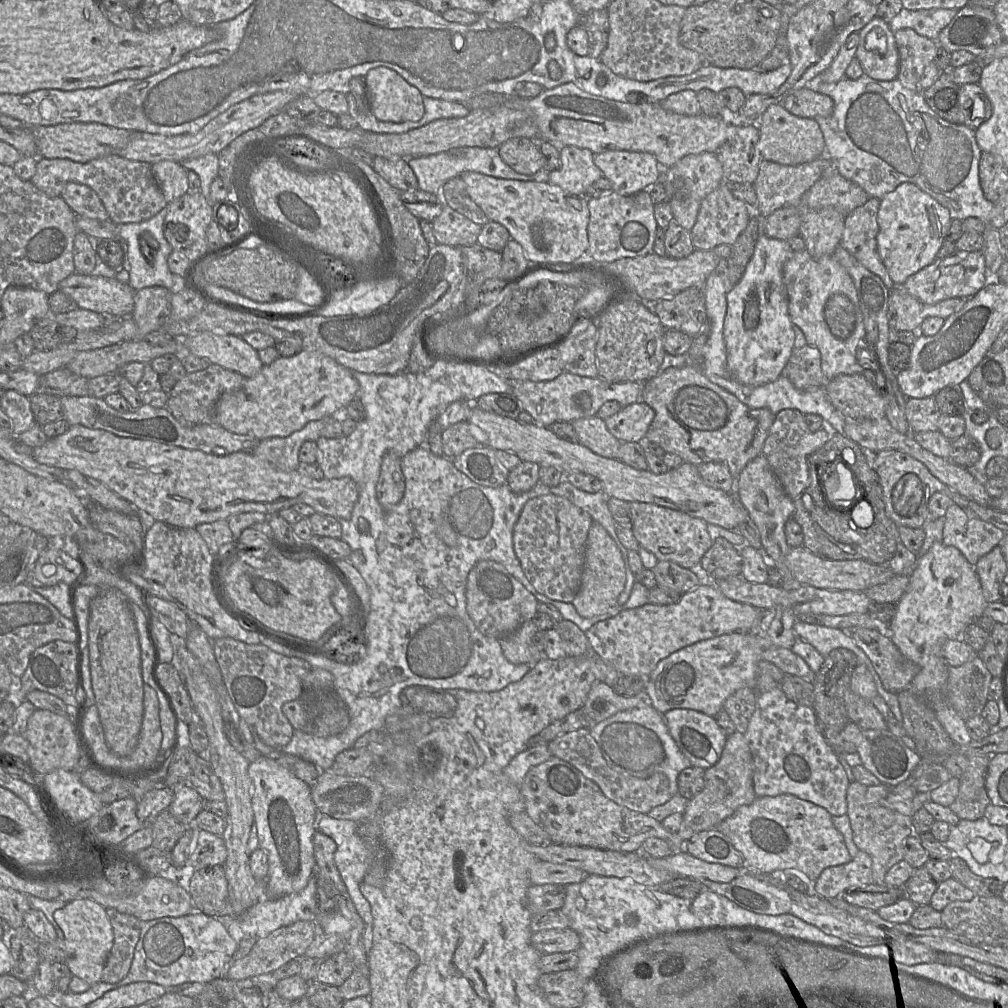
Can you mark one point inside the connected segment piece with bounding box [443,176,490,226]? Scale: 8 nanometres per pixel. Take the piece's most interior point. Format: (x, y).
(455, 192)

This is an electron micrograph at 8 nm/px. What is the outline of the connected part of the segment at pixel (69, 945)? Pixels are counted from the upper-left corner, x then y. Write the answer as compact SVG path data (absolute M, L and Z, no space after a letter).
M79 899L55 911L54 919L65 937L66 964L74 976L91 986L102 980L106 960L114 944L114 933L107 909L89 899Z

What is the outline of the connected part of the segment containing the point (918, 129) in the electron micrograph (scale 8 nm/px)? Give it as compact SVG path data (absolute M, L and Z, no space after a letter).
M864 73L856 80L851 80L844 77L836 83L824 83L820 81L819 76L817 76L812 79L810 83L805 87L809 87L818 93L825 94L831 97L834 101L834 110L830 116L816 117L814 119L818 122L819 127L824 135L826 144L826 155L830 158L833 166L843 177L859 185L870 195L870 197L876 197L879 199L882 199L885 194L893 191L902 183L913 183L917 185L921 190L929 194L931 197L933 197L935 200L937 200L942 206L946 207L950 212L952 220L959 219L963 221L968 217L977 217L983 220L987 225L985 227L985 230L982 232L982 236L984 238L984 246L981 251L983 252L985 257L987 270L992 271L992 276L997 273L997 269L999 269L1002 262L1004 261L1005 250L1003 250L1004 248L1000 243L999 229L996 229L989 225L989 215L993 210L994 203L985 198L980 185L979 163L982 151L979 148L976 140L976 130L965 124L954 124L941 118L928 106L921 92L915 92L905 88L900 83L898 77L891 81L878 81Z

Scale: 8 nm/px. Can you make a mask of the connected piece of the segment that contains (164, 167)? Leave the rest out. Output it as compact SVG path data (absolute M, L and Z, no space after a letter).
M162 160L152 164L151 169L167 203L180 198L188 192L188 170L180 163Z

